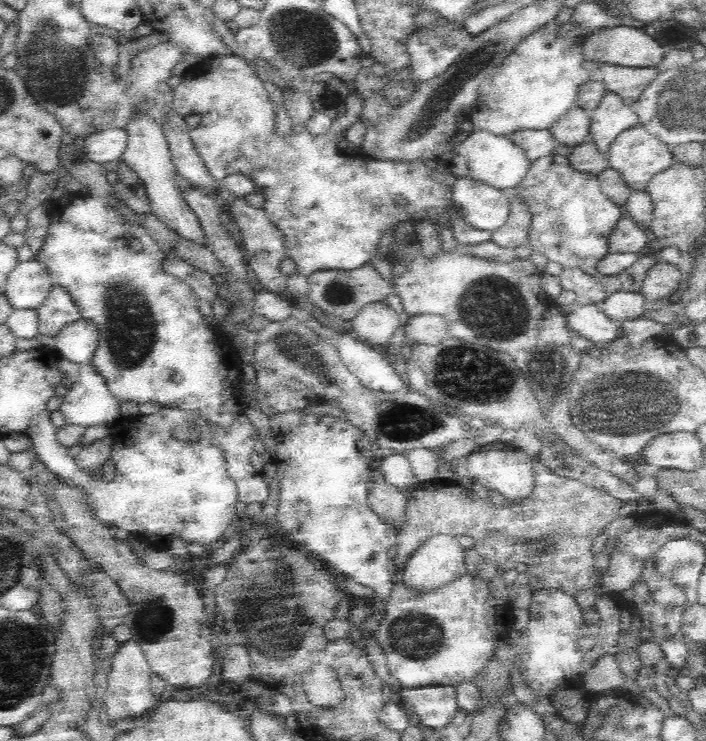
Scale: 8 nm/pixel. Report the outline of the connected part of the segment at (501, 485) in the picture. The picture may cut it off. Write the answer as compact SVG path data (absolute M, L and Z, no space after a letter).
M502 441L494 442L492 444L487 444L483 446L475 446L473 451L467 456L467 478L469 480L472 480L472 483L480 483L481 485L484 485L487 489L490 491L498 491L507 501L516 502L520 501L521 499L527 498L531 493L532 490L535 488L535 462L538 461L538 458L536 457L536 460L533 460L533 457L526 454L526 452L519 450L518 448L514 447L513 445L510 445L509 443L505 443Z

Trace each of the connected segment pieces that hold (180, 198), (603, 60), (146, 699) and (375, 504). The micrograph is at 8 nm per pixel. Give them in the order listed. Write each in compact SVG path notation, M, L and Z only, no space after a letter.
M134 113L124 129L128 138L120 159L136 172L141 182L144 183L144 192L147 193L152 213L188 242L204 244L206 237L199 220L186 203L180 187L178 187L178 174L162 127L158 123L154 123L150 116L144 113Z
M608 26L591 30L582 41L581 47L584 59L601 64L617 64L618 67L656 67L665 54L662 46L652 36L648 36L638 28L626 28L626 26L616 26L616 28Z
M128 640L119 645L112 657L111 671L107 675L107 687L99 703L105 710L109 722L116 720L134 719L150 712L150 708L156 704L156 698L150 690L150 668L148 662L140 650L140 646L134 640Z
M383 477L370 484L369 504L384 523L388 522L397 529L406 520L406 494L398 492L396 487L386 482Z

